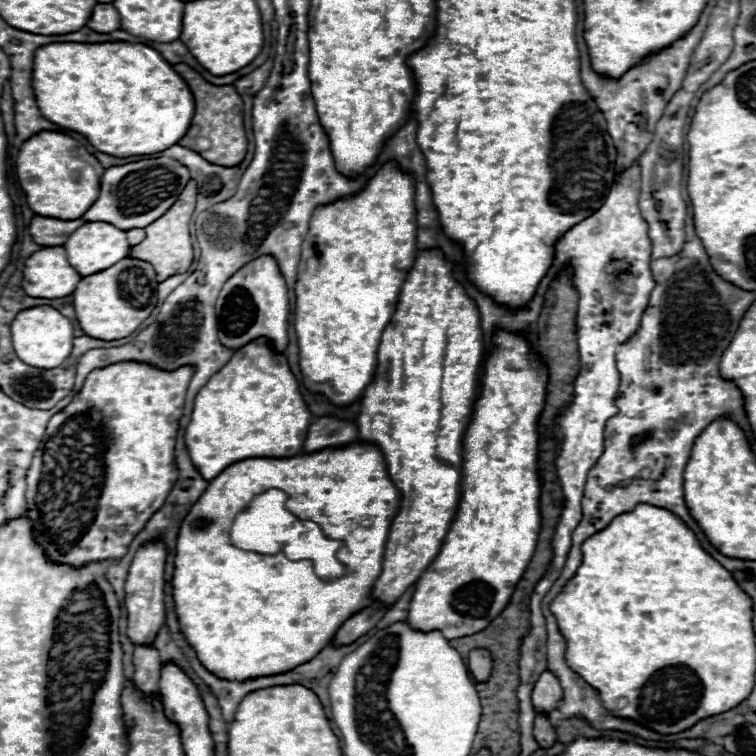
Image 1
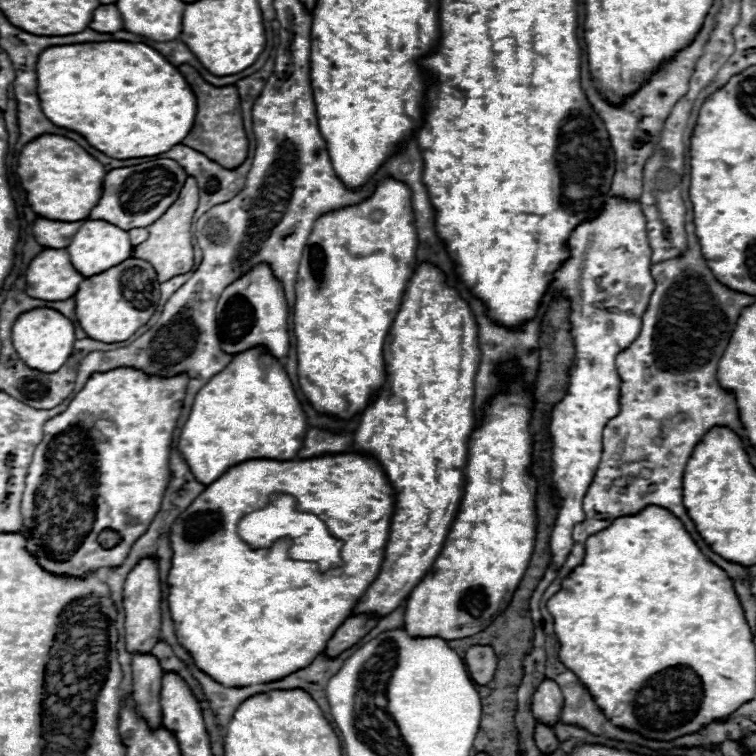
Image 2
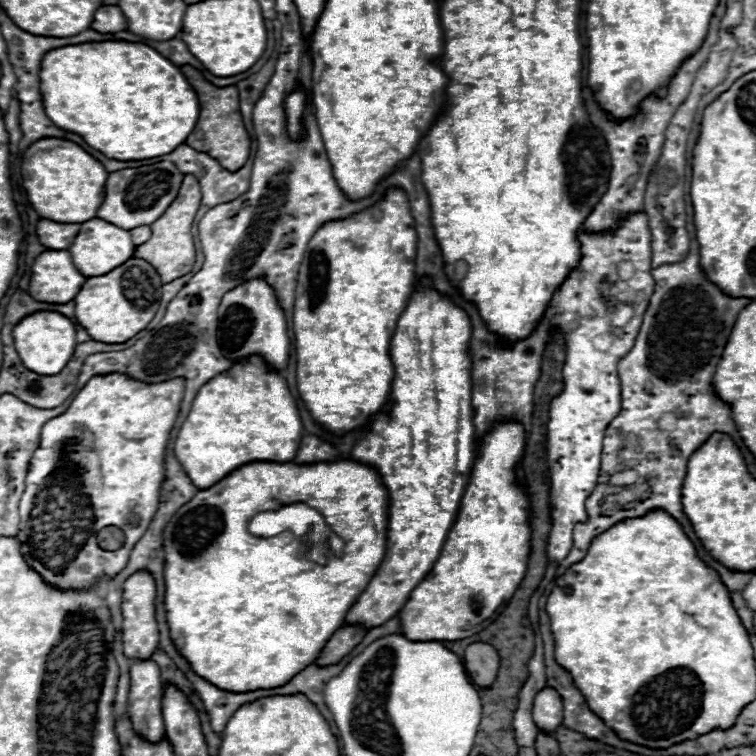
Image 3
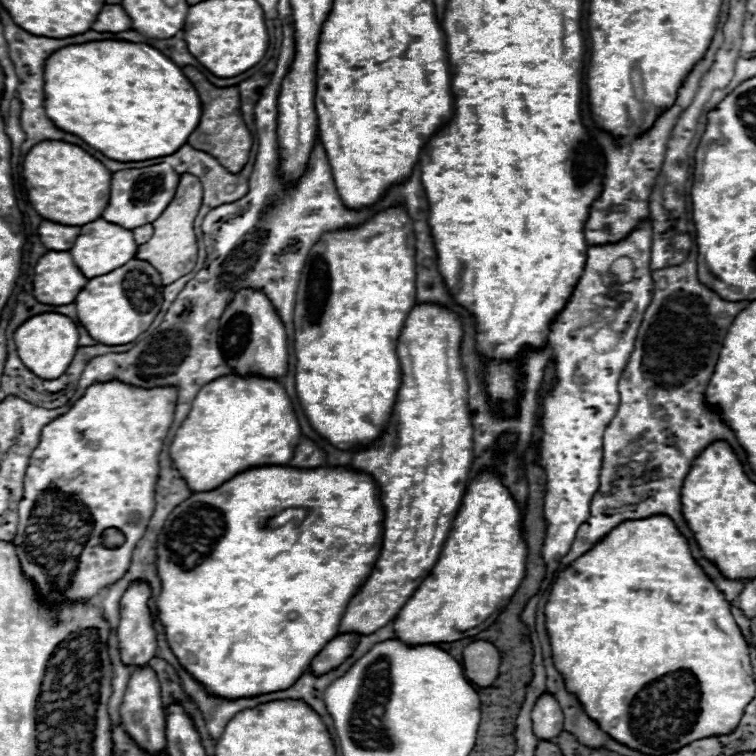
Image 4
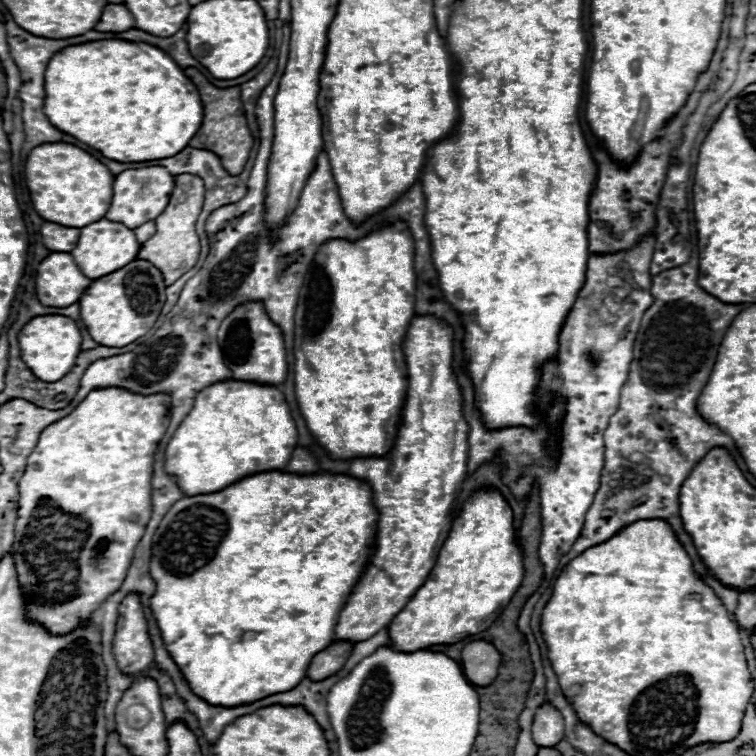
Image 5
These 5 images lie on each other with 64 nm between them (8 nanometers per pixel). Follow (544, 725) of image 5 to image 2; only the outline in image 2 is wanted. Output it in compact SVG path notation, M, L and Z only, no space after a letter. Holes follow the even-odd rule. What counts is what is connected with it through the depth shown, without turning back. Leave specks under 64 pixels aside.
M546 678L538 686L538 692L534 692L534 696L532 696L532 712L534 712L536 722L550 724L550 726L560 722L558 716L560 716L562 704L564 704L564 698L562 698L558 684Z

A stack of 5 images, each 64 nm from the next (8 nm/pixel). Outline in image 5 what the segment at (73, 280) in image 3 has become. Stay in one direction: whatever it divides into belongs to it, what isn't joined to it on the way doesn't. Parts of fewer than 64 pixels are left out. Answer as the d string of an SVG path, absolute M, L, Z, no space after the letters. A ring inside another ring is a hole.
M52 252L38 266L36 296L44 306L66 308L80 300L90 282L72 260L72 254Z

